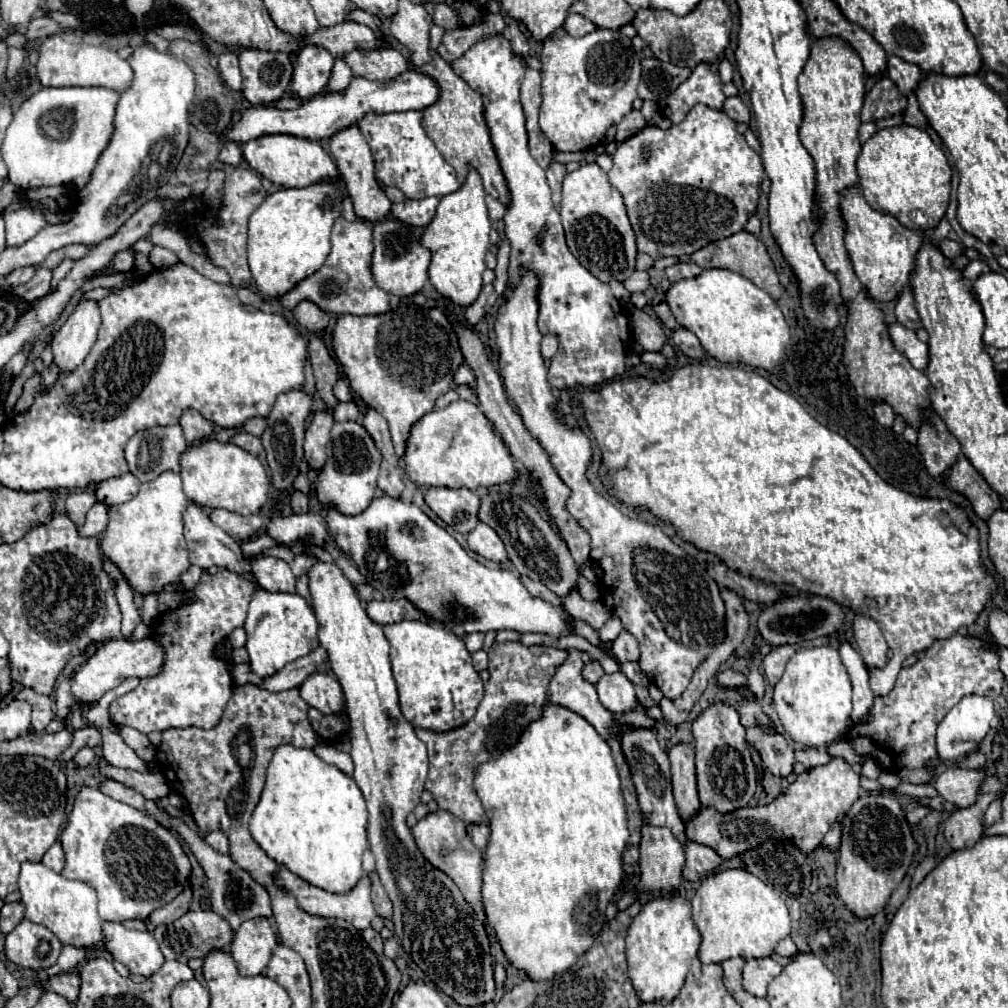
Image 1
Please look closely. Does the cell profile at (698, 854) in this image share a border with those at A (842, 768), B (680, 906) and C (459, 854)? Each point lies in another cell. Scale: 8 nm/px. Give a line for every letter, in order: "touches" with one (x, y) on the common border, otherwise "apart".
A: touches (707, 846)
B: apart
C: apart

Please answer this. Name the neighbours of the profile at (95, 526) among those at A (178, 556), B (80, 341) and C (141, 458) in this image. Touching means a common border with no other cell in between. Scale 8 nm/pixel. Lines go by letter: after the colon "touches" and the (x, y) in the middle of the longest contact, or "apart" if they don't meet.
A: touches (106, 524)
B: apart
C: apart

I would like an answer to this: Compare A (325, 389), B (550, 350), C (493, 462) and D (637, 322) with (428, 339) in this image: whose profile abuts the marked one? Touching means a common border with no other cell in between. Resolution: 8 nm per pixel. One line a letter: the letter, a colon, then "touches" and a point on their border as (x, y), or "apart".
A: touches (337, 363)
B: apart
C: touches (411, 427)
D: apart

